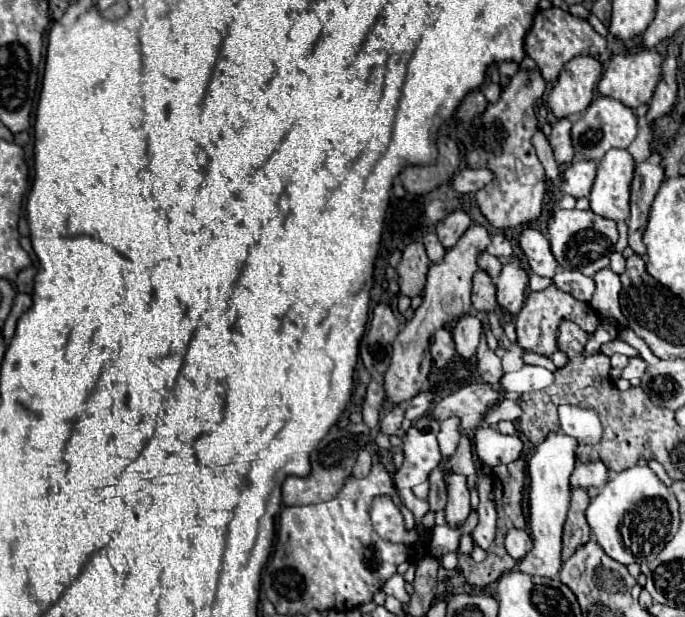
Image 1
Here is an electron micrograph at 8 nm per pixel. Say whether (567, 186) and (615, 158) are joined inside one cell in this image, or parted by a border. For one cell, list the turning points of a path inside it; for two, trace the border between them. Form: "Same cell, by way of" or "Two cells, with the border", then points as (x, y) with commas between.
Two cells, with the border (588, 198), (590, 196), (590, 191), (592, 190), (592, 185), (595, 181), (597, 162)

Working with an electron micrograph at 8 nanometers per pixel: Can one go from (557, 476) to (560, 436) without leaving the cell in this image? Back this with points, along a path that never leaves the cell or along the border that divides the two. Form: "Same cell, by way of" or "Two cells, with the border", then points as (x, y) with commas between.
Same cell, by way of (560, 456)

